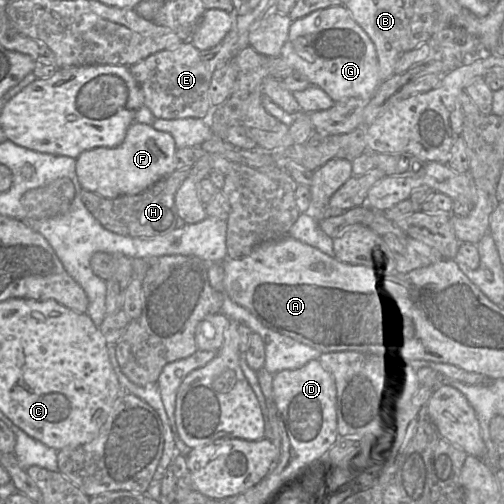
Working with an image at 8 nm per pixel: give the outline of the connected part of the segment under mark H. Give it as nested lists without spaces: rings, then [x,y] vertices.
[[[190,170],[174,171],[136,195],[109,199],[82,189],[80,197],[89,212],[110,232],[141,238],[163,236],[187,224],[177,213],[175,195],[189,173]]]

